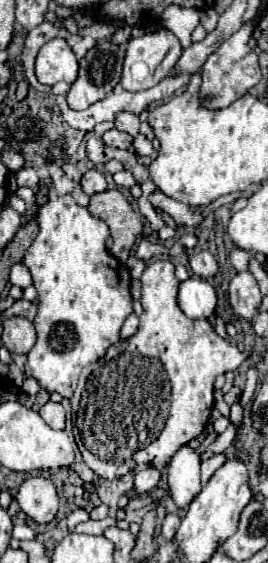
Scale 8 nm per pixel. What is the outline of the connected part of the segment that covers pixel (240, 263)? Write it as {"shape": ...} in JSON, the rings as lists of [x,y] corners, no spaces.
{"shape":[[[234,248],[232,254],[230,254],[230,262],[232,262],[232,266],[234,266],[238,272],[248,270],[250,258],[252,258],[252,254],[248,254],[246,250],[240,250],[240,248]]]}

